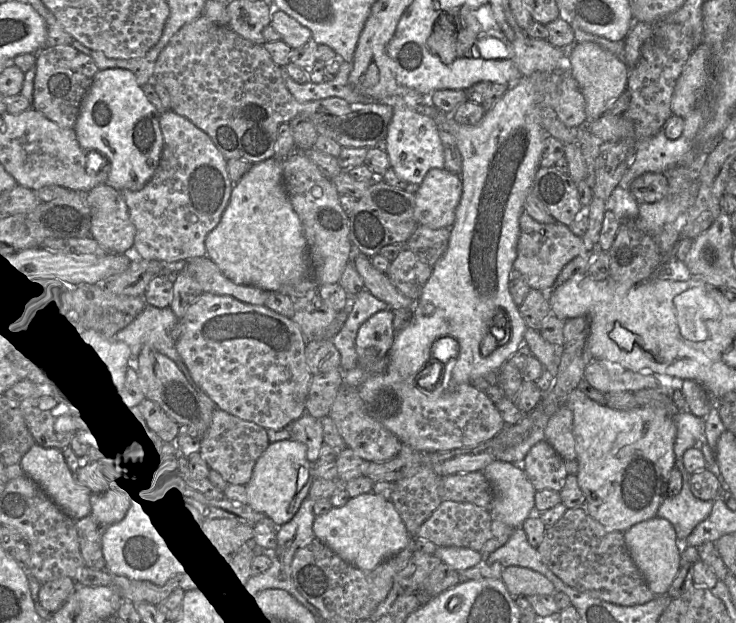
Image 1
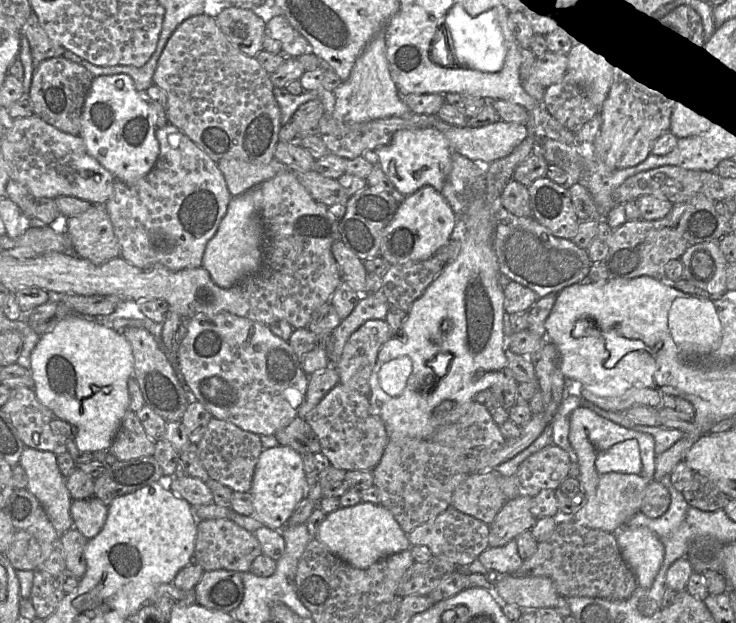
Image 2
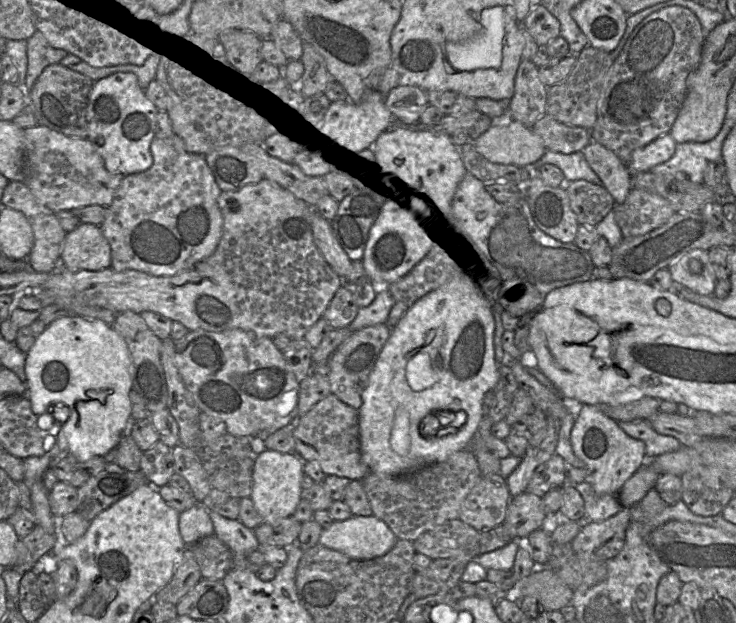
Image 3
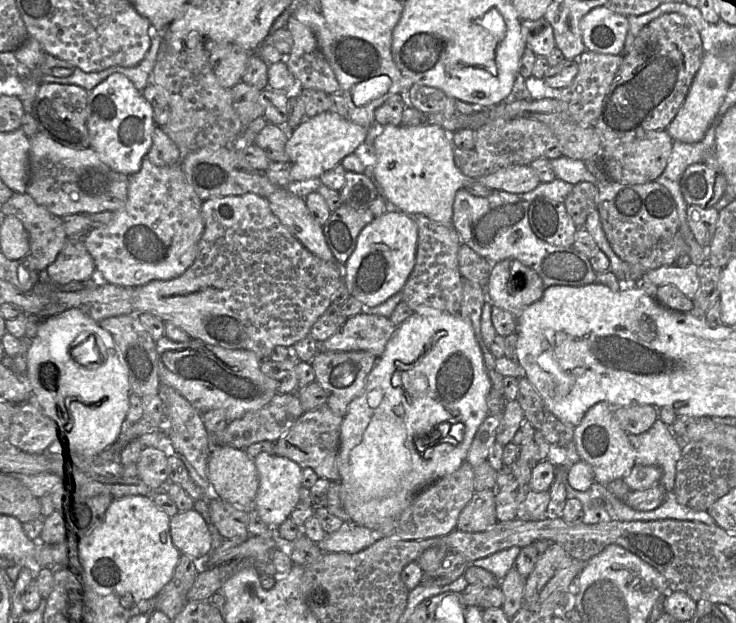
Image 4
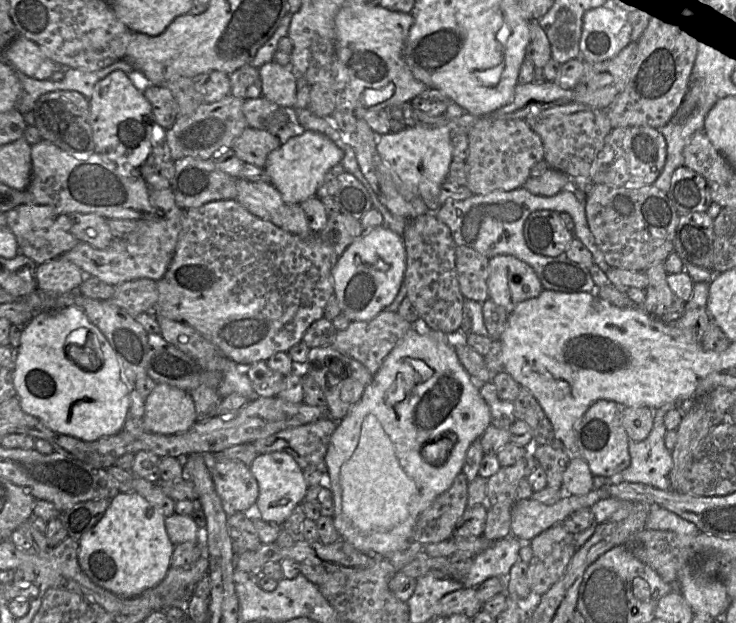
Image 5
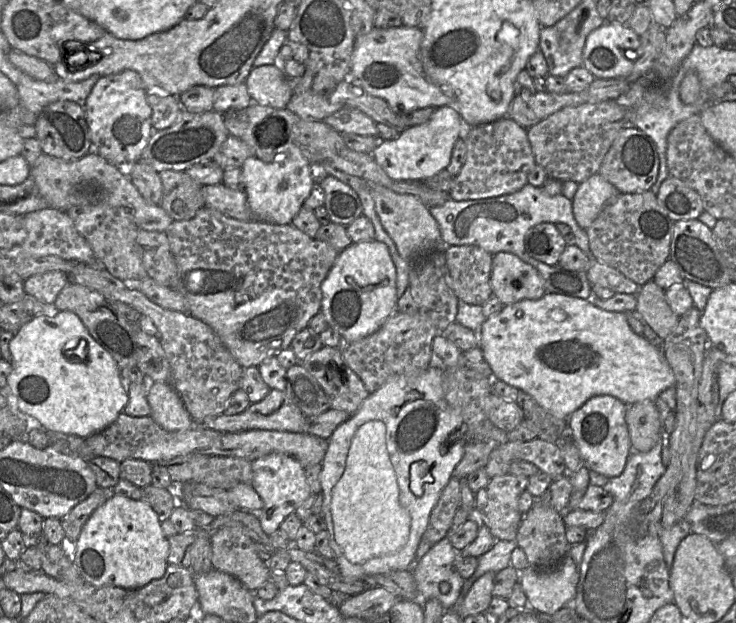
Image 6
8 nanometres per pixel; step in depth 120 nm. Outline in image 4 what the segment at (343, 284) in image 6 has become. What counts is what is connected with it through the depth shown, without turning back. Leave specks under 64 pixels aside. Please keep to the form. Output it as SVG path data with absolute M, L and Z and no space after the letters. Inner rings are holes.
M396 209L374 217L361 230L355 250L343 265L343 281L349 294L368 308L400 292L415 265L417 242L418 228L411 215Z

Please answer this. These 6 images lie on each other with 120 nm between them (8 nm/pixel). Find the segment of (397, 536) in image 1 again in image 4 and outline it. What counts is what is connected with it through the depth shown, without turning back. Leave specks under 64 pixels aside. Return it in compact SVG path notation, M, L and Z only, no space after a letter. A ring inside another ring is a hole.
M353 523L340 530L326 535L320 542L320 548L324 553L357 553L374 544L380 537L377 532Z

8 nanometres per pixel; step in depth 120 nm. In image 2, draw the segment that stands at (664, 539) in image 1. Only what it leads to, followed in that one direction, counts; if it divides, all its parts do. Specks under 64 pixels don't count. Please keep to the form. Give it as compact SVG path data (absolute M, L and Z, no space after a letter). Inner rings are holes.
M645 527L621 528L616 537L622 558L638 586L650 588L664 559L661 539Z

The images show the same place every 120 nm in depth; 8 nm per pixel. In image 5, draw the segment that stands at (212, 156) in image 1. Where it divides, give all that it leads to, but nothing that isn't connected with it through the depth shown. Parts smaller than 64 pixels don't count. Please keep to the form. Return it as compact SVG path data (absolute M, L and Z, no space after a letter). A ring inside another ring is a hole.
M171 188L150 190L149 198L153 207L152 215L137 220L136 228L127 237L115 238L106 249L79 242L61 257L77 265L86 277L96 277L111 286L141 278L161 279L173 258L185 211L177 206Z

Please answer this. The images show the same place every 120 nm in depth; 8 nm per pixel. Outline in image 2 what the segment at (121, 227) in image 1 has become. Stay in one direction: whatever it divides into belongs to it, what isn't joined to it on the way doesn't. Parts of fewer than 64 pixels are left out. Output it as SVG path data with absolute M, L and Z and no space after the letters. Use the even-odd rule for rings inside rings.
M93 204L87 211L68 218L64 231L71 252L96 265L120 256L120 245L105 204Z

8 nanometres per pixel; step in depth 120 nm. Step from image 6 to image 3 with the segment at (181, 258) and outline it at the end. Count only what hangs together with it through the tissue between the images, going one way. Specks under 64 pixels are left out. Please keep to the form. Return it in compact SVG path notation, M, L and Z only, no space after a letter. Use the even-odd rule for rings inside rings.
M268 180L246 185L235 191L222 191L218 197L218 206L223 216L223 231L220 241L215 251L209 257L199 262L194 268L188 271L173 276L156 277L134 270L116 271L111 267L102 271L80 271L77 273L70 272L60 267L60 269L51 272L44 285L36 291L46 293L47 296L50 297L50 303L64 307L68 309L68 311L70 311L70 307L80 306L98 306L112 310L116 314L131 311L141 315L145 311L151 311L170 319L172 322L182 324L188 331L205 330L210 332L222 332L240 329L254 333L260 337L273 338L278 334L284 334L291 340L302 339L310 327L322 317L322 314L335 293L343 285L341 277L330 267L314 243L311 229L313 208L296 198L290 191Z

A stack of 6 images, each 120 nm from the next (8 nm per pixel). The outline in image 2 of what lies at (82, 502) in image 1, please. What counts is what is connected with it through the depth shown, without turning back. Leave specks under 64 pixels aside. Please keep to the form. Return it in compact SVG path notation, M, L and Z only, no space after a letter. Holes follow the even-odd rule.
M26 447L19 465L28 477L27 489L44 507L51 523L60 535L73 527L70 508L73 499L66 479L58 466L57 455Z

